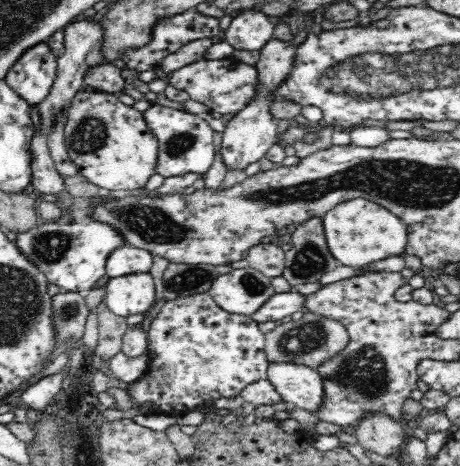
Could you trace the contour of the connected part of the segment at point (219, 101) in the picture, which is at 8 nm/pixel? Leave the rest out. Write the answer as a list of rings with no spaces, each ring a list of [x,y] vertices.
[[[233,55],[223,59],[211,59],[211,61],[201,59],[167,74],[169,84],[175,89],[186,91],[190,99],[207,105],[212,109],[211,111],[221,113],[226,119],[237,115],[251,101],[255,101],[257,87],[259,87],[257,66],[243,63],[235,59]]]

